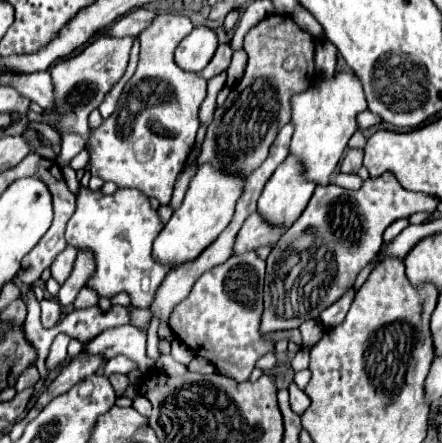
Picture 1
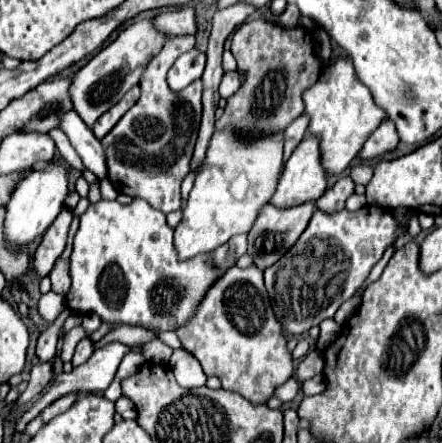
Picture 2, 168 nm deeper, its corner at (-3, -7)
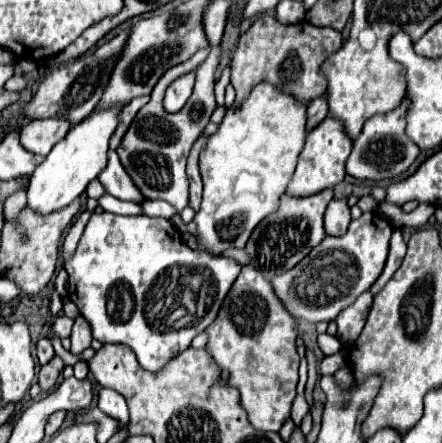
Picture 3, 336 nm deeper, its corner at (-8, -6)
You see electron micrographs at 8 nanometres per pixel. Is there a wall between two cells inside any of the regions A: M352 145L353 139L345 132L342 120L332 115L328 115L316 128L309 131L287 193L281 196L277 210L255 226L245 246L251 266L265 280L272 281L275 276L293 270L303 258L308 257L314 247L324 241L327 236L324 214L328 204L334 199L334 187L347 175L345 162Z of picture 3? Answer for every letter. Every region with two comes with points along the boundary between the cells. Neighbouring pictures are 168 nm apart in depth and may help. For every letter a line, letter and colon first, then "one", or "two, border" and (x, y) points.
A: two, border (333, 187), (325, 187), (310, 194), (295, 195), (286, 193)

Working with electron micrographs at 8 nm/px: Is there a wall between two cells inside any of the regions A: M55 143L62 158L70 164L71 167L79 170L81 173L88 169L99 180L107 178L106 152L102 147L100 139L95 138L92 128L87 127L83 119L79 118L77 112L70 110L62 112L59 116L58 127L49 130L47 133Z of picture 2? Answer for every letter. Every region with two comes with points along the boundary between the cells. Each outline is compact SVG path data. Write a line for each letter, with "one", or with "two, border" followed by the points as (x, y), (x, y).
A: two, border (58, 126), (73, 147), (85, 167)

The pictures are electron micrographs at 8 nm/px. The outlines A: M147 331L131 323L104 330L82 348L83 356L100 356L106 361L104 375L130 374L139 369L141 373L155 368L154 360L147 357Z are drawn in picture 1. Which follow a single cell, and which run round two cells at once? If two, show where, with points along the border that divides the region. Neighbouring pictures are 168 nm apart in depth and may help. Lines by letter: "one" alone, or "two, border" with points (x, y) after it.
A: two, border (106, 361), (115, 355), (123, 354), (137, 368)

